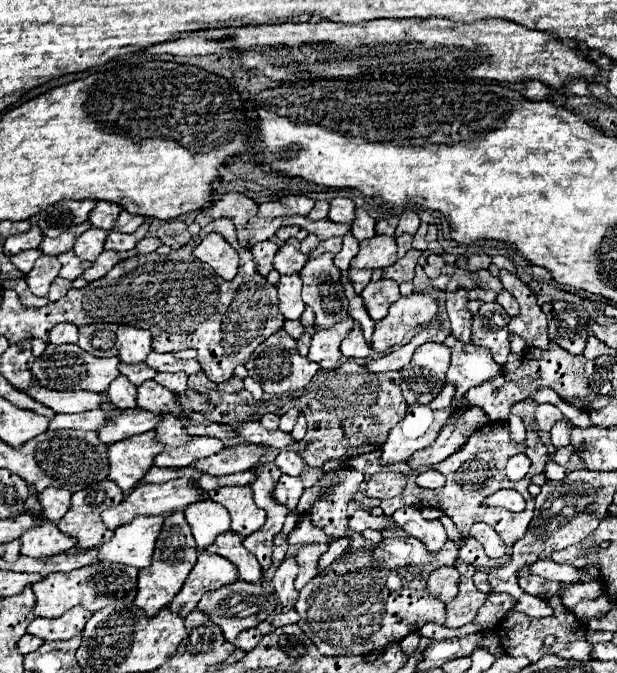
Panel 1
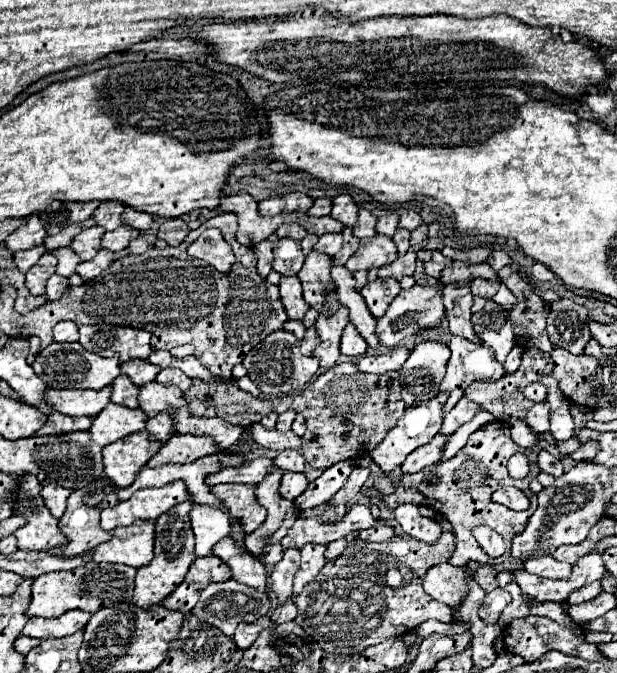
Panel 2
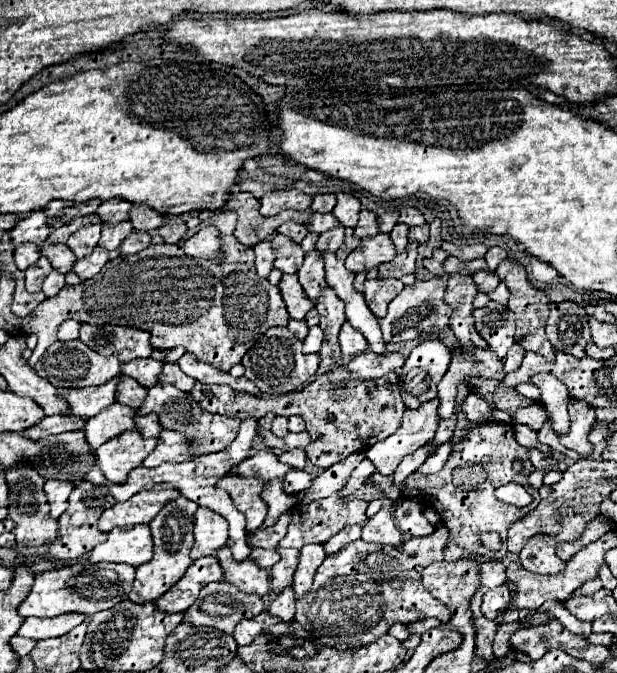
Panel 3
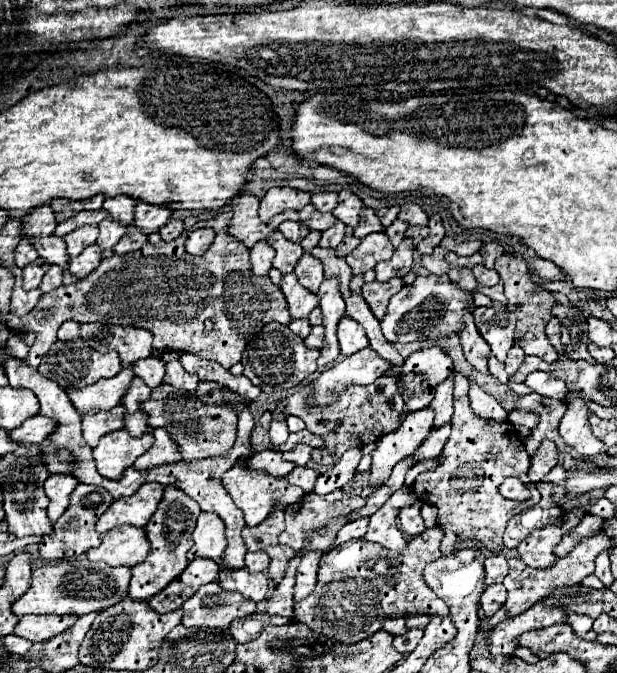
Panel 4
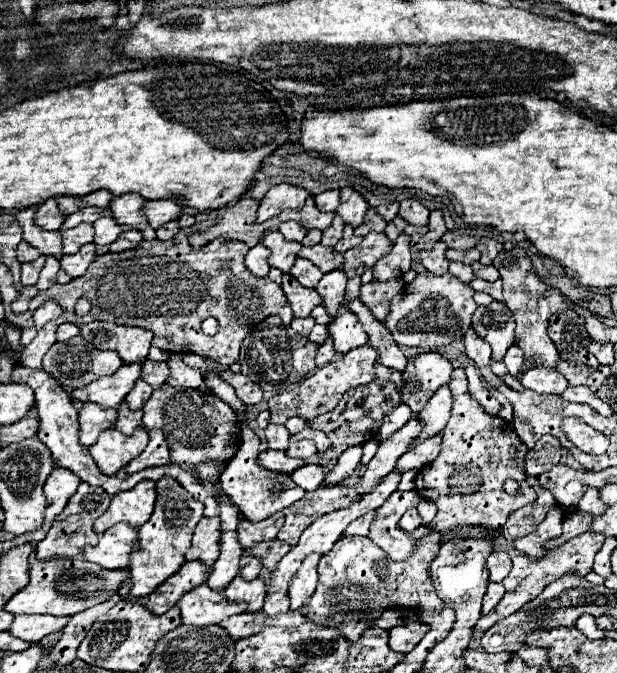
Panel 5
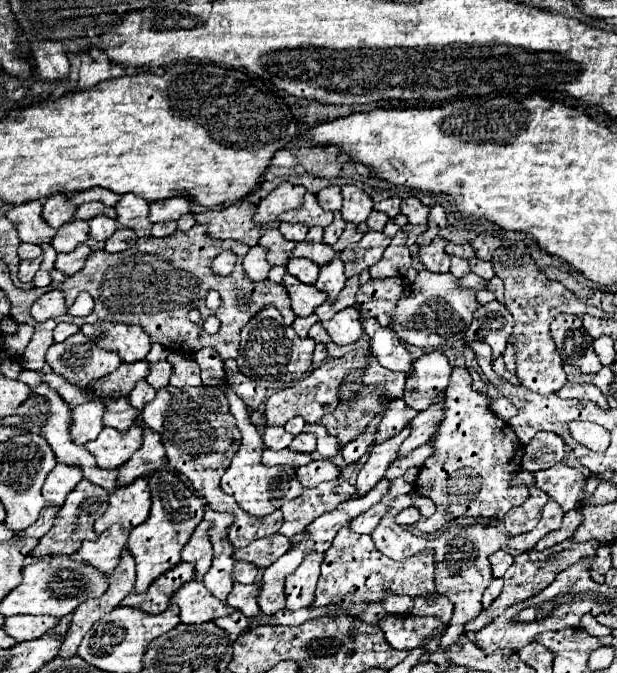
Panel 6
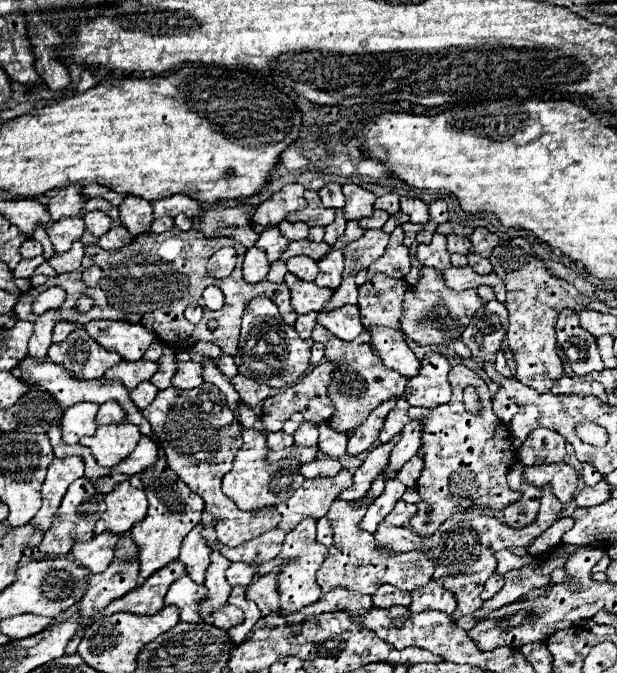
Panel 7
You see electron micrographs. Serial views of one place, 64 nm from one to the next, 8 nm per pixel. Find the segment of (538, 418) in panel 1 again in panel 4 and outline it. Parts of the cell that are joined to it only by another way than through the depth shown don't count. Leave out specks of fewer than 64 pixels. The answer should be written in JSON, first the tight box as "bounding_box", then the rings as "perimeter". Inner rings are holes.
{"bounding_box":[508,410,536,428],"perimeter":[[[512,410],[512,412],[508,414],[508,422],[512,422],[514,426],[534,428],[534,424],[536,424],[536,416],[530,414],[530,412],[516,412],[516,410]]]}

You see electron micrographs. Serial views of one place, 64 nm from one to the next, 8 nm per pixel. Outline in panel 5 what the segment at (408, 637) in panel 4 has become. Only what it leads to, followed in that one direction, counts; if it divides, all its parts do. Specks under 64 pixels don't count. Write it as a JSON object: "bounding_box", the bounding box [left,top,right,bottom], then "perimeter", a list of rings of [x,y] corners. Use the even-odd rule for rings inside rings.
{"bounding_box":[388,620,428,654],"perimeter":[[[406,620],[404,624],[390,628],[390,640],[388,642],[396,652],[406,654],[408,650],[412,650],[422,640],[422,636],[426,632],[428,632],[428,624],[418,622],[418,620]]]}

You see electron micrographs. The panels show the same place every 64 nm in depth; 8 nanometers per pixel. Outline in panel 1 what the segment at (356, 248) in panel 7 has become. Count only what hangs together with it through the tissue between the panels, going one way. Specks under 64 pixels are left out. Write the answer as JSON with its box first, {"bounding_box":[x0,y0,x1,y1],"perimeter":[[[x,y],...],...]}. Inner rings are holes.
{"bounding_box":[350,236,396,268],"perimeter":[[[374,236],[360,242],[360,252],[352,258],[350,268],[386,268],[396,262],[396,242],[392,236]]]}

